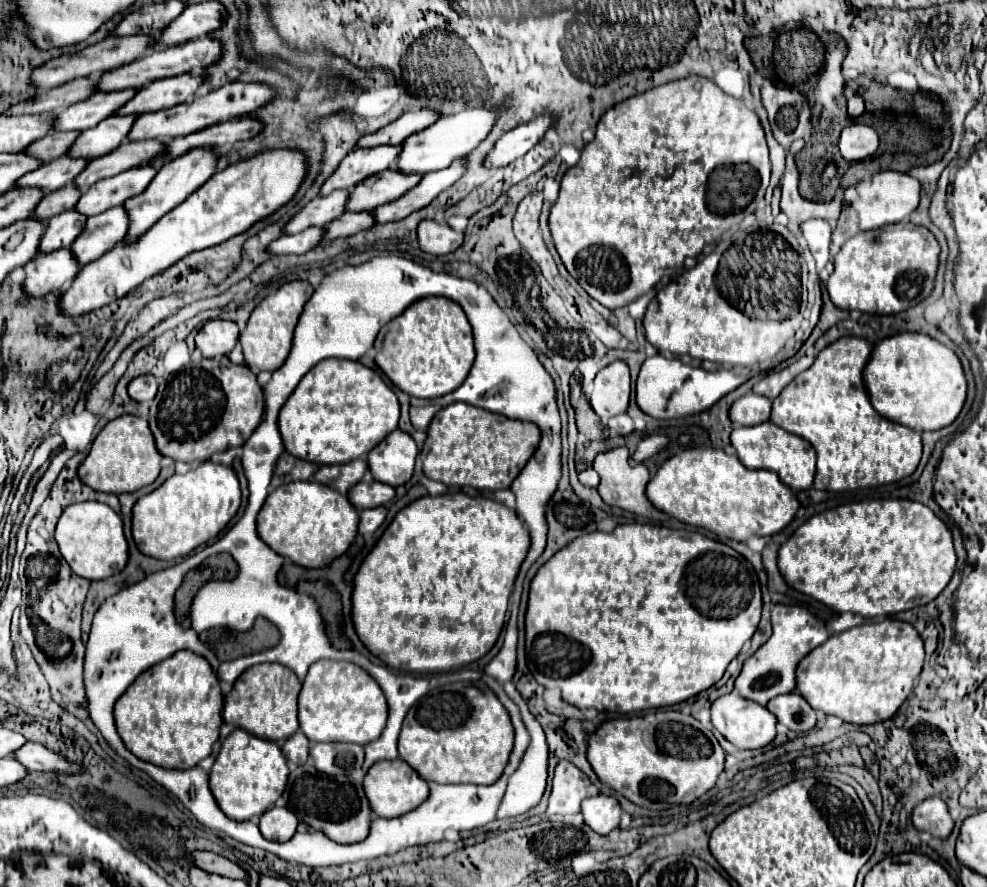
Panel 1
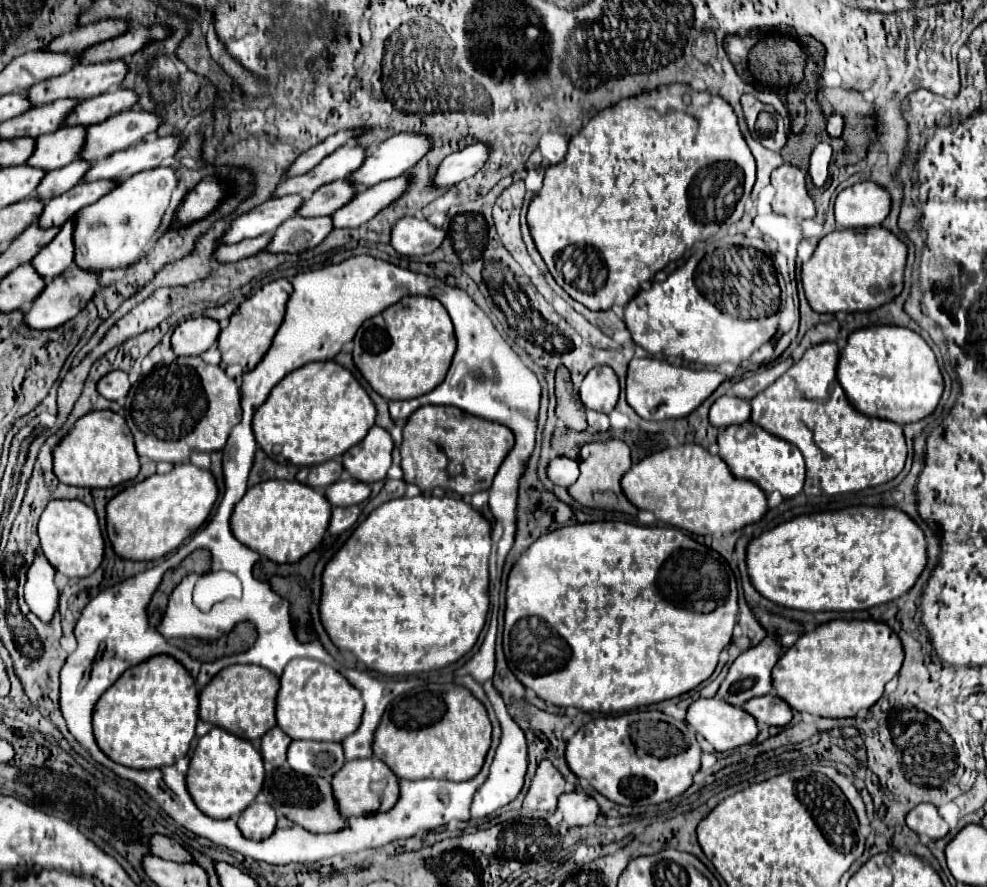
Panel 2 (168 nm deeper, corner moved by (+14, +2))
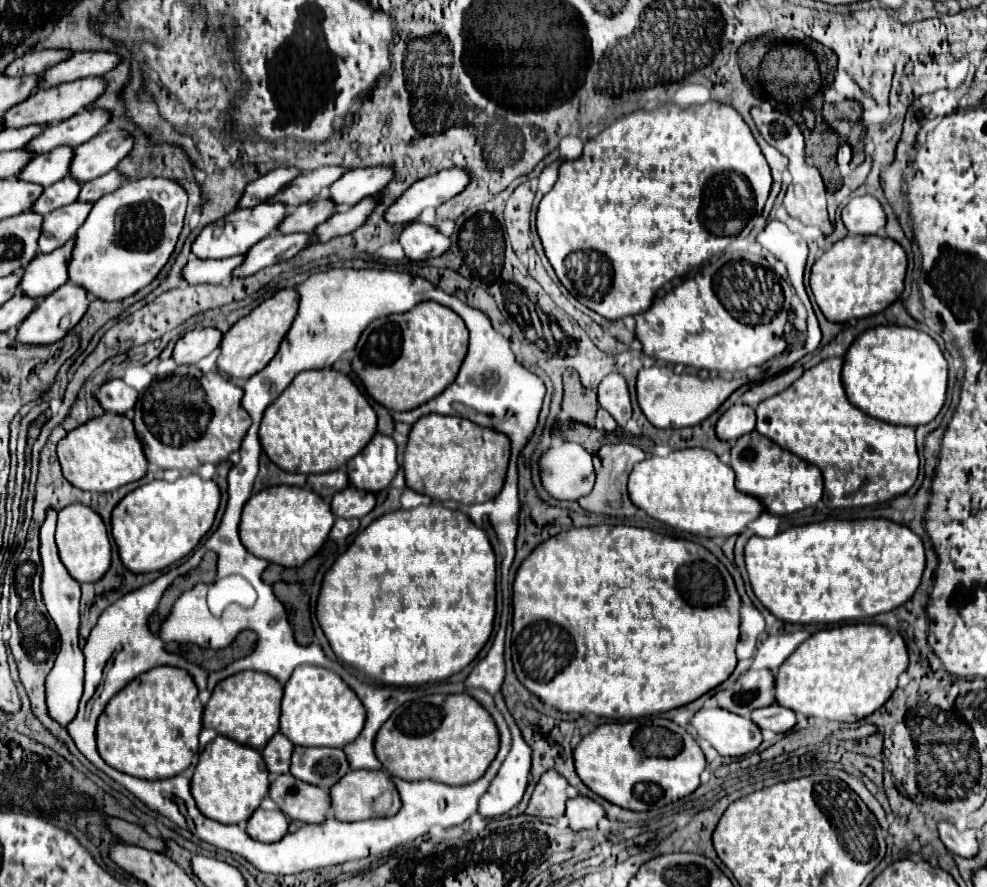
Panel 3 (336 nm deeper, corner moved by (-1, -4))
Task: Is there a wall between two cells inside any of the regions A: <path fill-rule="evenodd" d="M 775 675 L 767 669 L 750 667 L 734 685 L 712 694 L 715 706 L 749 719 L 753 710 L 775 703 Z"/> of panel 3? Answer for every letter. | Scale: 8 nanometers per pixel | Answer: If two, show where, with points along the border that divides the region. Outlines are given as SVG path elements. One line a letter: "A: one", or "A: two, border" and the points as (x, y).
A: one

